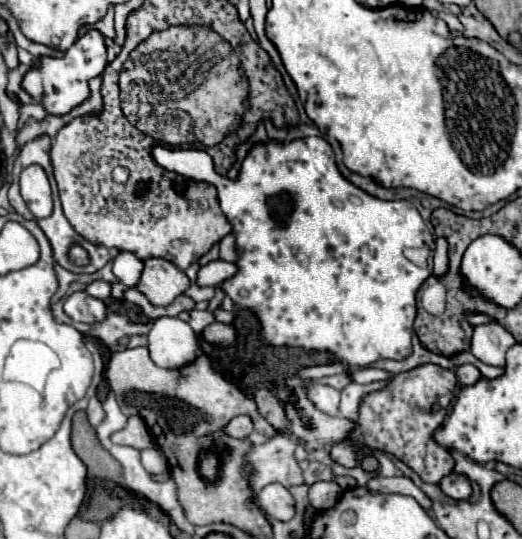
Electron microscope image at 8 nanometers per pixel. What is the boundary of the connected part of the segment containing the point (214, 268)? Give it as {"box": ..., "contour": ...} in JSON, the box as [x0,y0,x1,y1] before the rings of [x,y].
{"box":[197,261,237,287],"contour":[[[211,261],[205,267],[201,267],[199,275],[197,275],[197,285],[211,285],[217,287],[221,285],[225,279],[233,277],[237,273],[237,263],[227,263],[227,261]]]}

